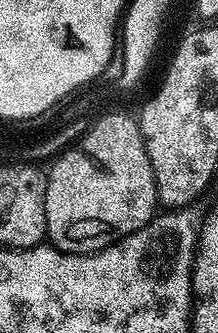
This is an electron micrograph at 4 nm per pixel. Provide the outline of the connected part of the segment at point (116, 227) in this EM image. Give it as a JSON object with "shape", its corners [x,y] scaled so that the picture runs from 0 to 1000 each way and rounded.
{"shape":[[[486,333],[413,369],[330,438],[303,441],[266,468],[280,471],[216,505],[206,532],[206,691],[243,742],[275,757],[399,769],[505,745],[564,712],[619,703],[656,679],[674,679],[725,646],[711,511],[693,498],[693,474],[674,474],[665,417],[624,345]]]}

